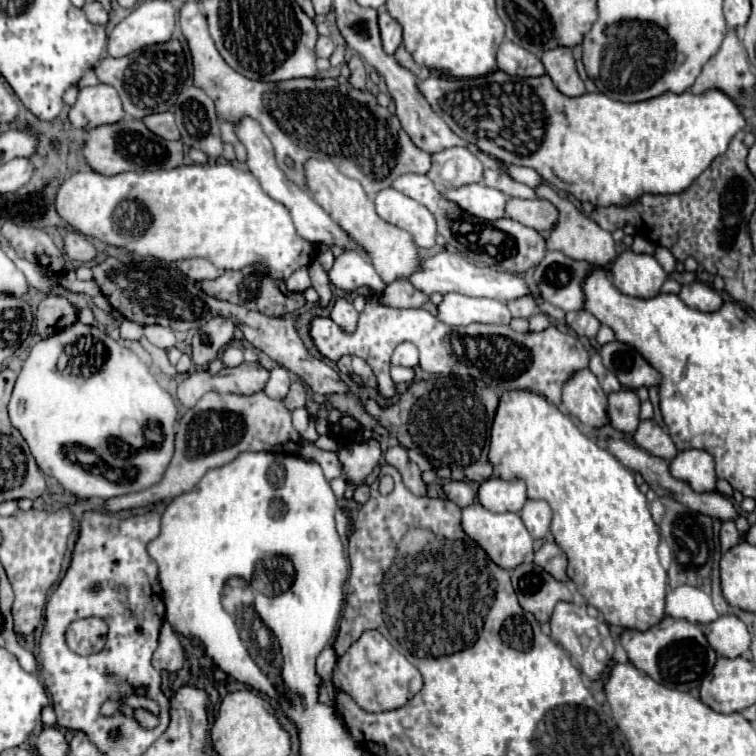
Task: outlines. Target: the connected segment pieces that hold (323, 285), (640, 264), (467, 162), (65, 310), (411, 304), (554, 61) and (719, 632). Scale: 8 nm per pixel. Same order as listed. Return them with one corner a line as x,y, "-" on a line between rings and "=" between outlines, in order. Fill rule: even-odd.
312,260
312,264
308,266
310,270
310,278
312,278
312,286
316,288
316,292
320,294
320,304
326,306
332,300
332,292
330,292
330,280
328,274
324,272
324,268
320,266
318,260
=
632,250
622,252
612,264
614,286
634,298
654,298
668,274
650,254
634,254
=
454,146
432,156
432,170
426,176
432,178
440,190
448,190
482,182
482,172
482,162
468,148
=
44,296
44,300
38,306
36,312
36,326
38,334
42,338
48,338
52,334
58,334
60,330
68,328
72,322
78,320
78,310
76,306
60,296
=
396,280
386,286
382,302
392,308
420,308
428,302
428,294
414,288
408,280
=
560,46
554,50
546,50
542,56
542,64
546,68
546,74
552,78
554,86
564,96
582,96
586,92
584,82
578,76
570,48
=
720,616
716,622
706,626
708,644
718,656
738,658
750,648
750,634
746,624
736,616

